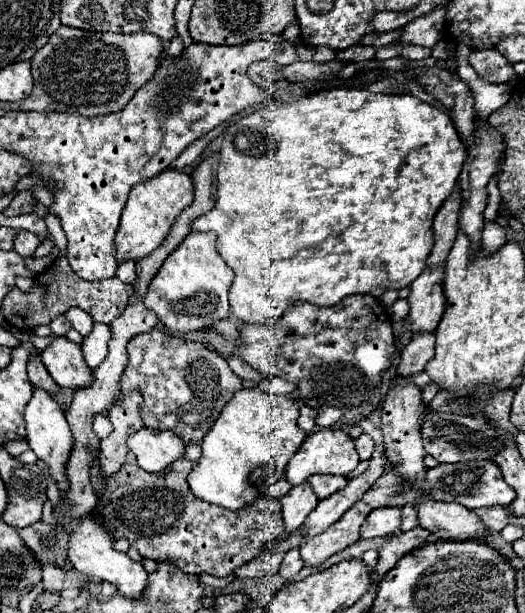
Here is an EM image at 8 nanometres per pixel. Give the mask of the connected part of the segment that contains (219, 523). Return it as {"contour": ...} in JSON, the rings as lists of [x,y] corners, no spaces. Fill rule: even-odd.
{"contour":[[[129,452],[125,458],[125,464],[121,466],[119,472],[115,472],[113,476],[105,476],[105,474],[101,476],[101,460],[99,460],[99,454],[95,454],[95,460],[91,464],[91,484],[97,494],[97,506],[93,508],[93,520],[103,524],[105,530],[113,538],[115,538],[115,530],[117,530],[117,534],[127,538],[131,542],[131,546],[137,548],[143,558],[151,558],[157,562],[171,560],[177,564],[177,568],[181,568],[187,574],[207,572],[213,576],[229,576],[235,568],[257,558],[265,550],[267,542],[271,542],[273,538],[277,538],[285,532],[285,528],[281,524],[281,504],[277,500],[273,500],[271,496],[263,496],[261,500],[255,500],[249,508],[243,508],[241,512],[231,512],[231,510],[223,510],[219,506],[211,506],[203,500],[197,500],[187,486],[187,474],[191,472],[193,466],[195,466],[195,462],[181,458],[181,460],[173,462],[169,468],[165,468],[163,472],[151,474],[151,472],[141,470],[137,466],[137,460]]]}

